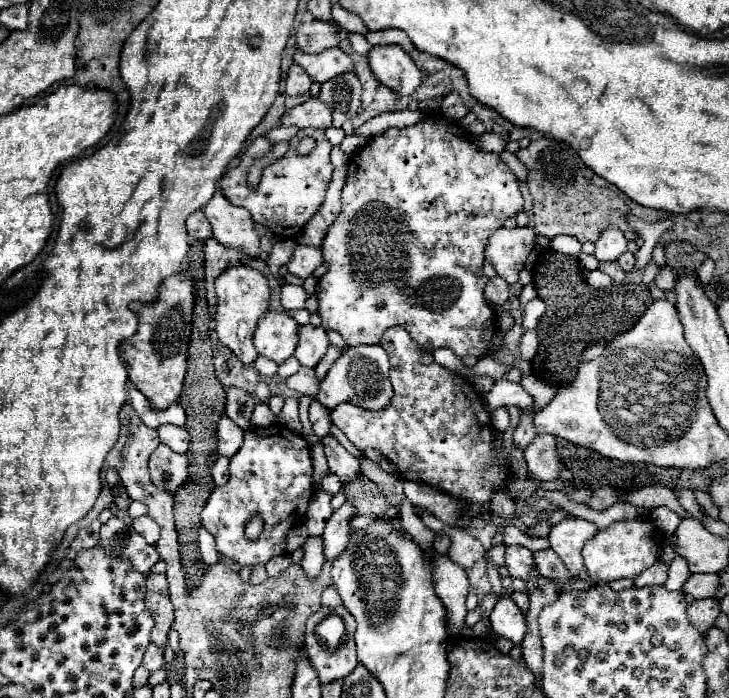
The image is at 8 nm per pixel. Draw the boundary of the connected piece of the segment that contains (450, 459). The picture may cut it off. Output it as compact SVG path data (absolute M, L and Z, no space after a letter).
M404 328L386 330L380 346L390 356L390 380L394 386L392 402L380 412L362 410L354 404L340 404L330 414L332 422L348 436L348 440L360 452L368 448L384 452L388 460L396 464L402 478L440 488L448 494L458 496L460 500L488 502L492 498L494 488L506 486L510 472L492 454L494 428L490 416L482 406L480 394L472 388L472 384L466 378L460 378L454 372L436 364L432 354L424 348L418 348L418 344L414 344L414 340Z

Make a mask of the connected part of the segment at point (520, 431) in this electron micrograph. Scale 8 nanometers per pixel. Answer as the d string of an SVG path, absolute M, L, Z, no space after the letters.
M524 410L524 416L522 416L518 428L514 430L514 446L518 450L526 450L528 444L536 438L536 432L534 432L530 416L532 416L532 410Z

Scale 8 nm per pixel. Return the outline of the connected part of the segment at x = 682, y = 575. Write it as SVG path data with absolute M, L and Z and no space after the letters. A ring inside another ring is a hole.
M674 558L672 560L672 564L668 566L668 580L666 580L666 588L668 590L682 590L682 586L684 586L684 582L686 582L686 578L690 576L690 572L688 572L688 564L686 564L686 560L682 558Z

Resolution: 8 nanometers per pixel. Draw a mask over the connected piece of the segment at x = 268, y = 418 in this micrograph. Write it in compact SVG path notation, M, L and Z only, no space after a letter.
M258 402L254 412L252 412L252 420L250 420L254 426L268 426L268 424L274 424L278 422L278 416L270 410L270 406L266 402Z

